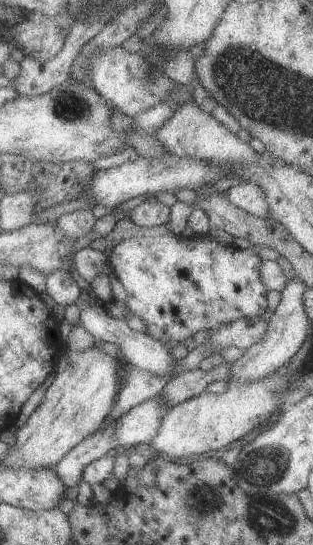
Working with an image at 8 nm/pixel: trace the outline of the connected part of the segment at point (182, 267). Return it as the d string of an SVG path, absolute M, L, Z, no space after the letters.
M147 232L142 237L121 240L115 247L113 247L113 249L111 249L111 255L109 255L108 260L110 269L127 293L127 301L125 301L127 308L131 313L143 321L145 324L146 335L151 335L156 341L165 343L168 348L178 344L190 345L191 335L198 331L209 331L209 329L213 329L217 327L217 325L226 325L227 323L232 323L236 320L249 319L249 317L259 317L265 312L267 307L266 293L268 290L265 289L265 285L261 283L261 279L259 279L259 271L257 271L257 267L259 267L259 263L261 263L259 255L249 247L247 249L237 249L233 244L223 246L221 243L217 243L217 241L210 239L208 233L201 235L200 237L195 237L195 235L193 235L193 237L185 237L185 239L183 239L182 235L169 234L152 236L150 232Z

